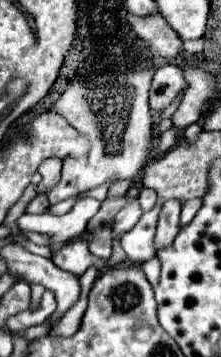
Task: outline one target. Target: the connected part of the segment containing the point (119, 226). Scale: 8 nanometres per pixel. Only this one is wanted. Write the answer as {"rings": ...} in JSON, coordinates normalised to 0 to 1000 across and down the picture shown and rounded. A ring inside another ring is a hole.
{"rings":[[[584,560],[575,577],[557,588],[529,594],[529,605],[511,611],[511,627],[502,627],[502,650],[511,650],[511,667],[538,667],[548,655],[584,650],[620,616],[638,611],[638,583],[629,583],[629,566],[620,560]]]}

